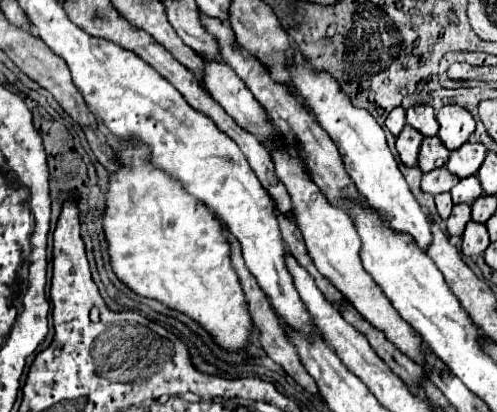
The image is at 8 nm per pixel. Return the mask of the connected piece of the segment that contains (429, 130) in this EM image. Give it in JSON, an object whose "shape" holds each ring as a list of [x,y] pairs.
{"shape":[[[417,105],[407,109],[407,125],[417,129],[425,137],[435,137],[439,131],[439,123],[435,119],[433,107],[429,105]]]}

